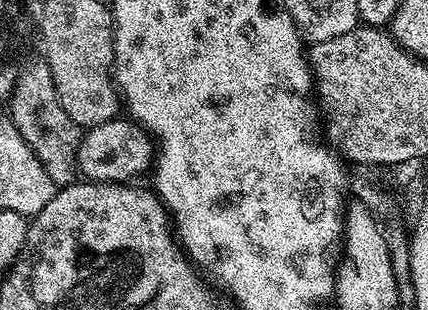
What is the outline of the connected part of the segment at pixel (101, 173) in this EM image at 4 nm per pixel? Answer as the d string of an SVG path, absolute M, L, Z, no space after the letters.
M122 116L91 127L78 146L78 167L87 181L126 182L153 165L156 148L153 137L145 127Z

